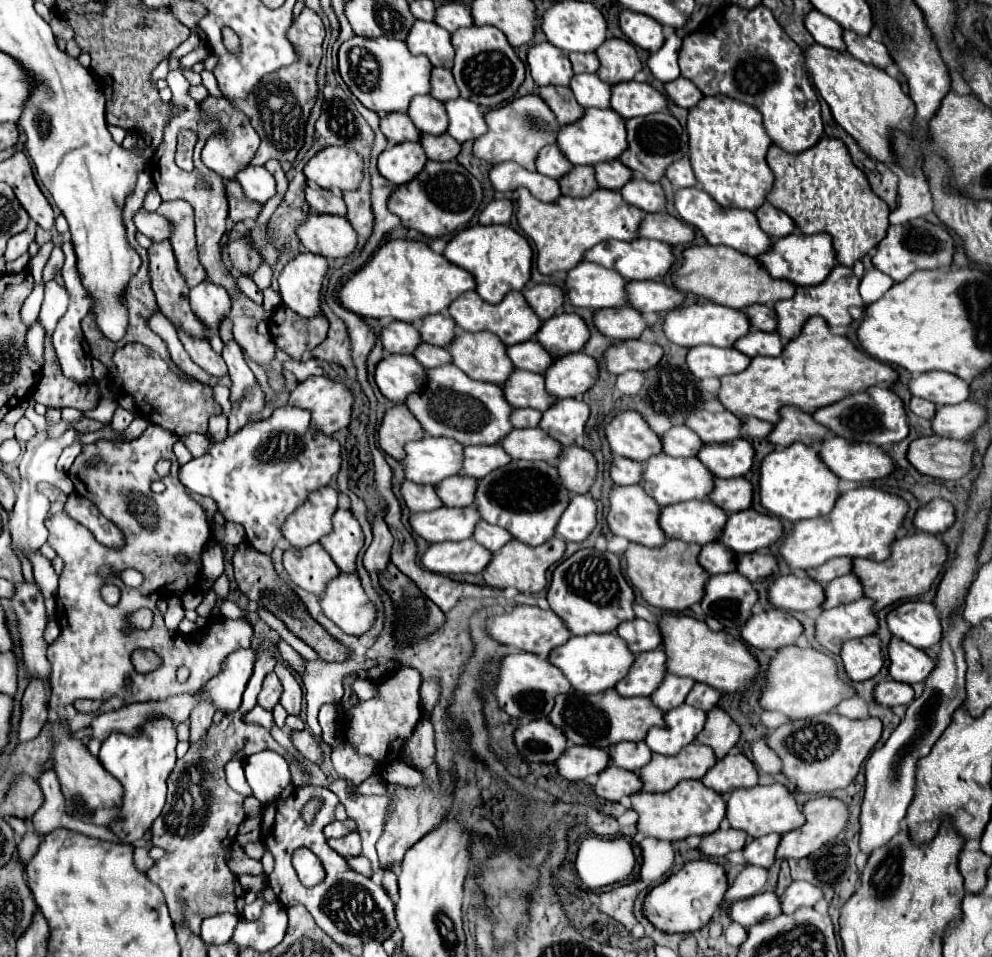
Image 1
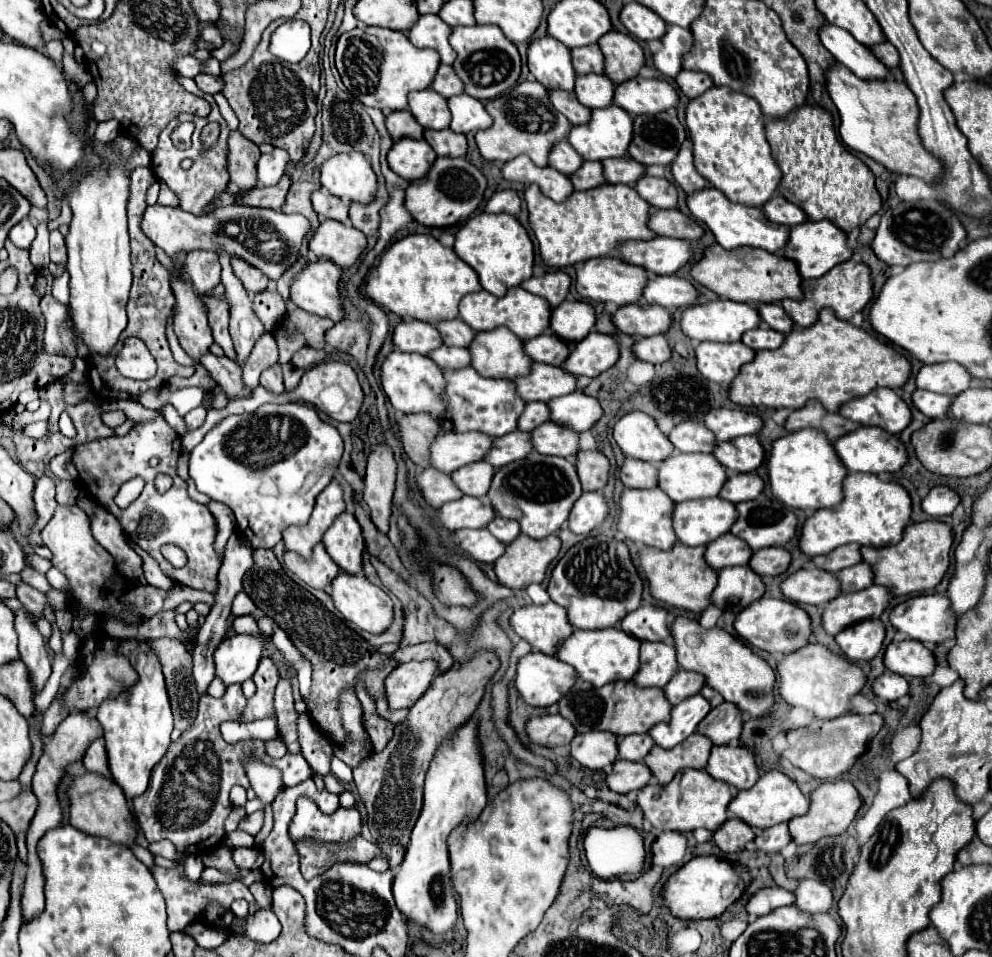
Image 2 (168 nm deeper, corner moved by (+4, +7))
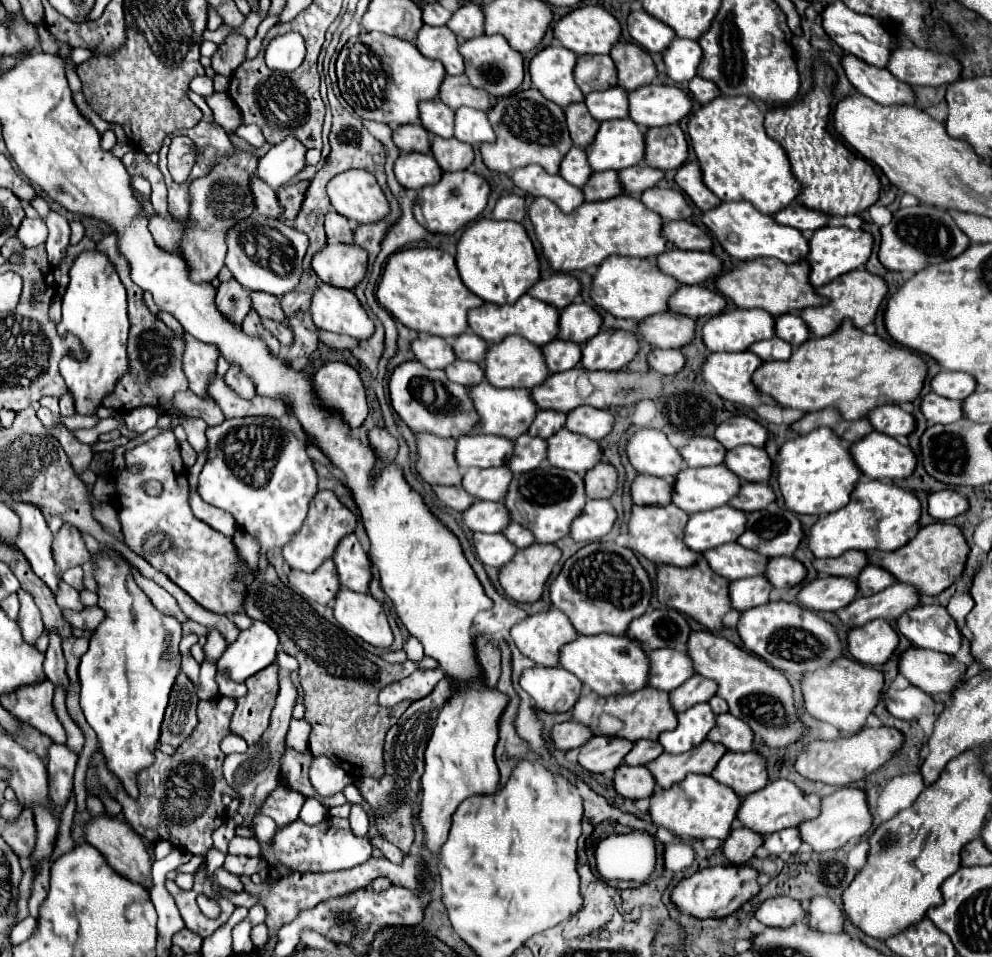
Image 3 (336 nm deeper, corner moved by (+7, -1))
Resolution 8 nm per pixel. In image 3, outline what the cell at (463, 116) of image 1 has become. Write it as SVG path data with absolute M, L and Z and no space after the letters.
M463 106L455 112L455 138L467 144L483 144L495 142L495 132L485 112Z

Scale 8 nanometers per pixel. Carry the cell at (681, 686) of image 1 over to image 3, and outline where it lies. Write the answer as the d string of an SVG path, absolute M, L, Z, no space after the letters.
M695 674L687 682L683 682L679 688L675 688L669 694L669 700L675 712L685 712L687 708L695 704L709 702L715 696L715 692L717 692L717 684L713 680Z

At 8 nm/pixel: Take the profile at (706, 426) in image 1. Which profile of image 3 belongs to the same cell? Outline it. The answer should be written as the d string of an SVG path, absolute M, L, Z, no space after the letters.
M735 416L735 418L729 418L723 424L719 424L719 428L715 430L715 438L727 450L743 446L743 444L763 448L767 442L767 428L747 416Z

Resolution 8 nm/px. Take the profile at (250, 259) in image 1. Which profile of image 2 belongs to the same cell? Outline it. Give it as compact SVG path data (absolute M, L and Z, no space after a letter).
M232 256L232 258L230 258L230 264L232 264L234 274L242 280L242 284L246 286L246 292L248 292L250 296L254 296L256 292L266 290L268 278L266 278L258 268L250 266L248 262L244 262L242 258L236 258L236 256Z

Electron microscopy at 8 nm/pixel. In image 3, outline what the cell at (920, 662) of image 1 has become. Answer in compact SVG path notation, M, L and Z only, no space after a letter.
M909 648L899 660L899 672L923 692L939 694L951 692L957 686L965 674L965 666L941 652Z

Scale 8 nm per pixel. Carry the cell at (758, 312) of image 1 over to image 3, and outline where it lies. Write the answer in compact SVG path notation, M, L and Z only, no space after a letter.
M783 314L783 316L779 316L777 322L775 322L775 330L777 330L779 338L783 338L785 342L789 342L789 344L793 344L797 348L811 336L807 324L797 314Z

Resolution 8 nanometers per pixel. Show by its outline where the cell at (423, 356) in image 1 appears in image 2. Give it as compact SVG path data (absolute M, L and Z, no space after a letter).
M438 346L428 354L430 360L434 360L440 368L462 368L470 366L470 354L466 348L450 348L450 346Z

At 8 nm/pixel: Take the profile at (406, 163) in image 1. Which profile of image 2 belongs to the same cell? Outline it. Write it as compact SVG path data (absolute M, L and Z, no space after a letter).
M402 138L392 144L386 160L388 160L388 166L398 176L402 176L406 180L416 180L428 172L428 168L436 160L436 154L426 140Z

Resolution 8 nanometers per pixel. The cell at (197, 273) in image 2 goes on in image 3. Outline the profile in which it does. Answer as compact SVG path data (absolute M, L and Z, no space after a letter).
M233 146L233 154L219 158L207 176L195 178L189 184L191 208L187 214L187 222L193 222L193 224L185 226L181 248L191 266L191 280L211 282L213 278L217 278L227 254L227 244L225 244L227 230L235 226L239 220L255 212L255 202L253 202L249 184L251 184L251 176L257 172L257 162L259 158L253 152Z

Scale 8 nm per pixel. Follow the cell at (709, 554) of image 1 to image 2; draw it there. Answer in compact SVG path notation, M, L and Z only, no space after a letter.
M730 532L706 544L706 554L704 554L708 566L714 570L720 570L726 566L744 566L748 564L750 556L752 556L750 546Z

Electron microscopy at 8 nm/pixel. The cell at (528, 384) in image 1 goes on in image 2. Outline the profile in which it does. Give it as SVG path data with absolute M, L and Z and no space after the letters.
M532 364L530 374L514 378L514 386L518 396L524 402L530 400L542 400L550 402L556 396L564 396L576 390L576 378L570 378L570 374L562 374L556 366L548 364Z

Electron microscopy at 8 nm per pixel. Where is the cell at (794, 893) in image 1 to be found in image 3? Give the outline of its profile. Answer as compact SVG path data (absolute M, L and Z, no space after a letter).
M815 896L805 904L809 912L809 926L819 932L843 932L843 912L827 896Z

